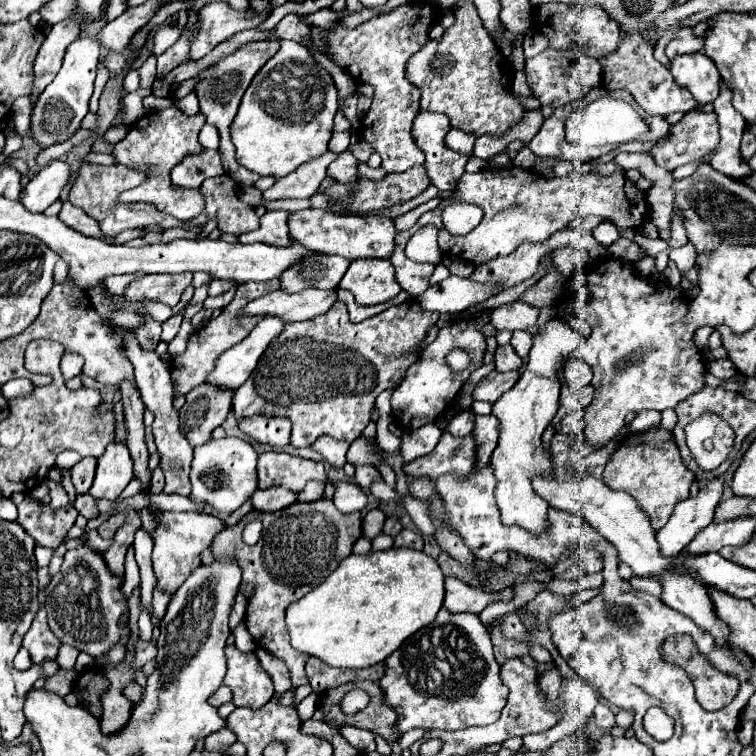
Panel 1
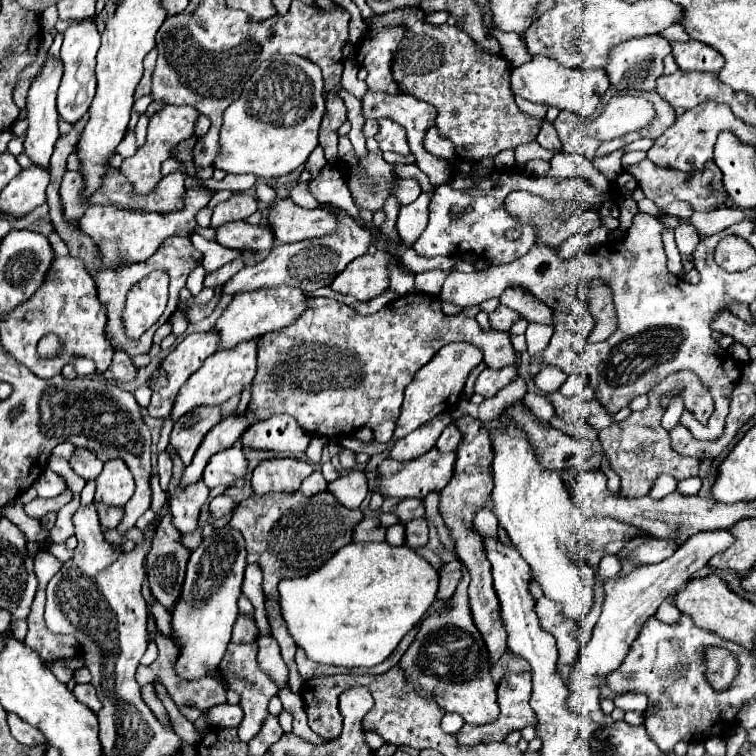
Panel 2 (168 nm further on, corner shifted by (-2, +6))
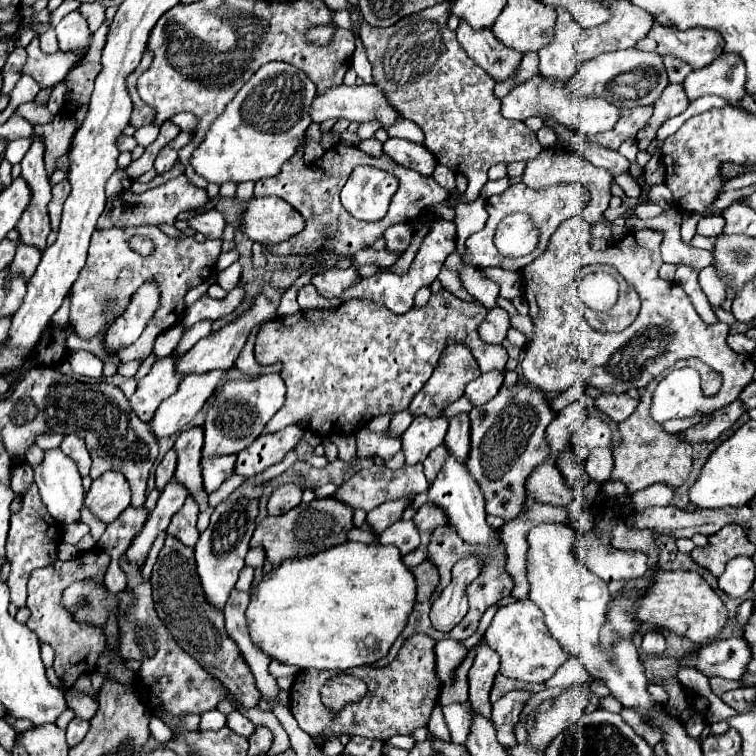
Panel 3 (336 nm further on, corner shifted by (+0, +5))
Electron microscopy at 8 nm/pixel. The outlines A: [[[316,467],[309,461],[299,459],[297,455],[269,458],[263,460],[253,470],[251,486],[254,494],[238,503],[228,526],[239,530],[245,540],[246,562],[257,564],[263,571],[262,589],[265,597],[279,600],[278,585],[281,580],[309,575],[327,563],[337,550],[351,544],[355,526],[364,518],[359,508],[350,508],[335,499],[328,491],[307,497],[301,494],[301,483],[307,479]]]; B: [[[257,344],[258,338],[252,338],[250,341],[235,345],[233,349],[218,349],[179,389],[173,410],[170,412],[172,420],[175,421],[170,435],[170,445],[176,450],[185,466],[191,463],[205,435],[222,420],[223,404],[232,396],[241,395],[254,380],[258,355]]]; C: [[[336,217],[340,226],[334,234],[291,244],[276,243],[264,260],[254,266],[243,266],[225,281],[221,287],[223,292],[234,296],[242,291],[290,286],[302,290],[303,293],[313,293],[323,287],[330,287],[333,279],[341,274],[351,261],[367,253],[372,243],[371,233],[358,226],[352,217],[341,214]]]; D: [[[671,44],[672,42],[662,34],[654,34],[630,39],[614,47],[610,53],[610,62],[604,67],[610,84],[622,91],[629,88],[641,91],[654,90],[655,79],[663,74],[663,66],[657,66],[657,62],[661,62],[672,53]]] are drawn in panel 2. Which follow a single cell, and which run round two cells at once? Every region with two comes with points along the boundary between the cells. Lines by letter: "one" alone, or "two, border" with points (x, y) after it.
A: two, border (297, 491), (275, 492), (254, 493)
B: two, border (221, 406), (219, 404), (201, 404), (192, 407), (175, 421)
C: one
D: one

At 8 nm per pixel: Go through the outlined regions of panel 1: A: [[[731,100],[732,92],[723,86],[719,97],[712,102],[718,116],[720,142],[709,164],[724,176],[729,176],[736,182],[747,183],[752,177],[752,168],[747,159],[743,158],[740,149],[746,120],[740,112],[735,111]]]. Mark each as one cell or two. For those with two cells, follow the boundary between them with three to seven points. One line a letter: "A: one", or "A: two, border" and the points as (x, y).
A: one

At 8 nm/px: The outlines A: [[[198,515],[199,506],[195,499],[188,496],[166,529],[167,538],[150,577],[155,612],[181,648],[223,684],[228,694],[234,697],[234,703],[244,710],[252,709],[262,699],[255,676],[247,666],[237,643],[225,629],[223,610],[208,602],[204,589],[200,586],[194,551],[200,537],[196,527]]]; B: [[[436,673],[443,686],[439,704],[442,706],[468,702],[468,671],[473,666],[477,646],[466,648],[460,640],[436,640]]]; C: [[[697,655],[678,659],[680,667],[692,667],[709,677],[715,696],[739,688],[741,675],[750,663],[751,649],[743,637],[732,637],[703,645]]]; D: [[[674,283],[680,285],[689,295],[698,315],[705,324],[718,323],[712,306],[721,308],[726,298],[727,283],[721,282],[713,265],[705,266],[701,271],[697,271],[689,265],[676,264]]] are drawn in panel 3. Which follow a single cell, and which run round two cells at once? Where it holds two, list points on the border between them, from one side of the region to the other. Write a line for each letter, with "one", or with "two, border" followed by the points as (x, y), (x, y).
A: two, border (167, 536), (174, 536), (184, 545), (193, 548)
B: two, border (470, 648), (453, 670), (450, 682), (443, 687)
C: two, border (709, 678), (714, 675), (739, 680)
D: two, border (700, 271), (697, 276), (698, 284), (711, 306)

